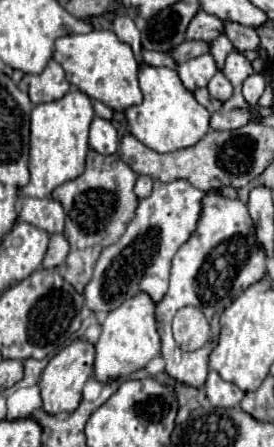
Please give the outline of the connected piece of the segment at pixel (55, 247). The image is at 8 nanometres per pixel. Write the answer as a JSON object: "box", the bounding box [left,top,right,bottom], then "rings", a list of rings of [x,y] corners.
{"box":[43,233,69,267],"rings":[[[53,233],[51,235],[51,241],[49,241],[49,249],[47,249],[47,255],[45,255],[45,261],[43,261],[43,267],[57,267],[65,261],[69,253],[69,241],[65,239],[63,233]]]}

